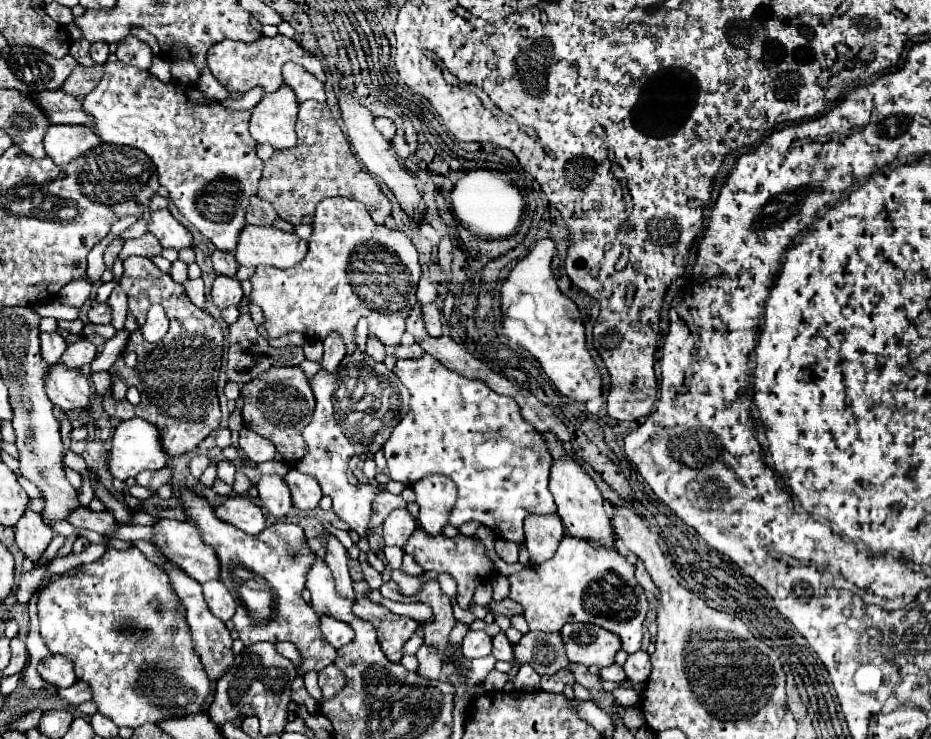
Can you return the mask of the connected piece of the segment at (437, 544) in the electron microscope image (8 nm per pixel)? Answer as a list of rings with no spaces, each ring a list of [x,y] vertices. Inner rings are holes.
[[[418,529],[406,543],[404,551],[408,551],[424,571],[438,571],[438,573],[452,575],[458,585],[456,599],[462,609],[468,609],[468,603],[472,601],[472,595],[474,595],[474,587],[478,583],[490,579],[490,569],[494,565],[486,557],[484,547],[478,545],[472,537],[464,537],[464,535],[456,535],[456,537],[448,539],[444,535],[428,535],[424,529]]]

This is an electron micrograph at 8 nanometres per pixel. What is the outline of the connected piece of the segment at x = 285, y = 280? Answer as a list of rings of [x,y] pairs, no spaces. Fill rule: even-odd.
[[[332,197],[316,205],[306,257],[290,269],[278,269],[268,265],[256,267],[254,275],[250,277],[250,301],[264,311],[268,339],[284,337],[296,331],[308,339],[312,337],[322,341],[330,333],[338,333],[346,345],[346,353],[354,353],[354,327],[360,317],[368,319],[368,335],[376,337],[382,345],[400,343],[400,337],[406,331],[406,319],[416,305],[416,287],[420,275],[422,271],[418,251],[406,233],[392,231],[386,225],[374,223],[370,213],[356,199]],[[372,265],[378,265],[378,271],[372,271]]]

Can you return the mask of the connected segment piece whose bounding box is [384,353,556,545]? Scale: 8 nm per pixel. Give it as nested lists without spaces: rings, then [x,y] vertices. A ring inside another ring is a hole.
[[[428,353],[416,359],[398,359],[394,373],[410,391],[412,399],[406,417],[402,417],[402,421],[394,427],[392,437],[384,445],[388,475],[404,485],[412,485],[426,473],[448,475],[458,487],[458,499],[448,521],[452,527],[462,527],[468,521],[476,521],[490,527],[502,539],[524,545],[524,519],[528,515],[556,513],[556,503],[548,491],[552,455],[540,431],[536,431],[534,425],[520,415],[520,407],[512,397],[498,395],[486,383],[466,379],[446,369]]]

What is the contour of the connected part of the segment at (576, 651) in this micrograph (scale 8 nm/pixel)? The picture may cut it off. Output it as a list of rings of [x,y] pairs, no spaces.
[[[568,623],[562,627],[560,635],[566,647],[566,657],[586,667],[610,667],[614,655],[622,647],[622,641],[618,641],[614,633],[606,633],[606,629],[590,623]]]

